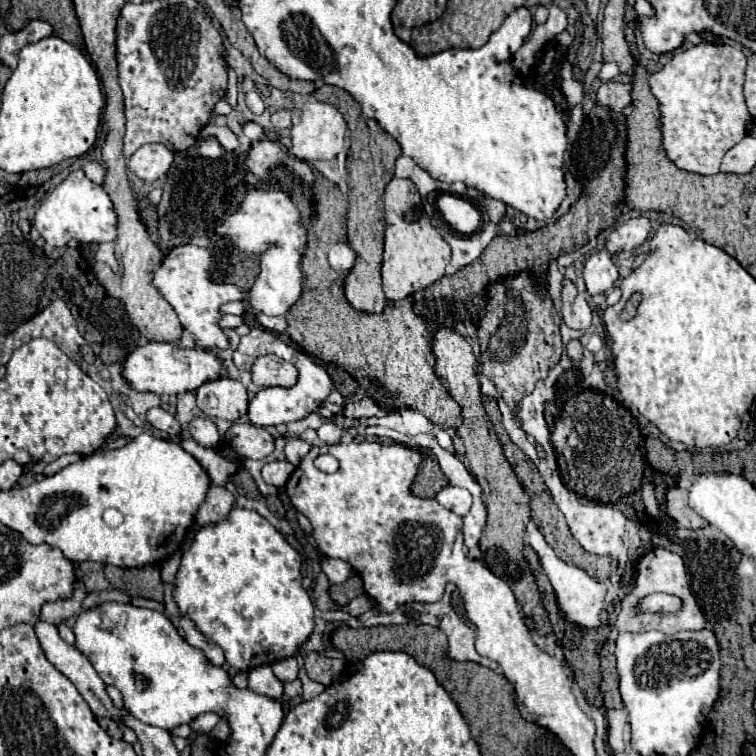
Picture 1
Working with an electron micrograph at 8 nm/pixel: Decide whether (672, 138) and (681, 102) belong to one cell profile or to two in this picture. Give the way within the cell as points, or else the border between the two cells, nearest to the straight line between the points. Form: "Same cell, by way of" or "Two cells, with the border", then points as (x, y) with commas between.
Same cell, by way of (668, 120)

